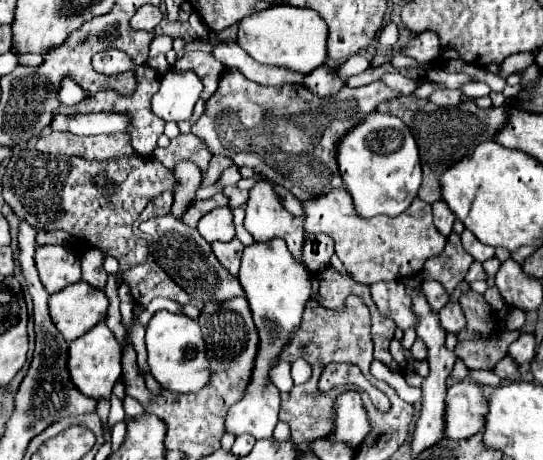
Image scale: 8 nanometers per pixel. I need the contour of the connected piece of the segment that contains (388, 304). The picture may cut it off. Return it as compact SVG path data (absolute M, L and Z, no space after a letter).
M401 280L377 282L369 286L370 293L379 312L391 318L397 328L409 330L415 328L419 316L412 310L412 301Z

